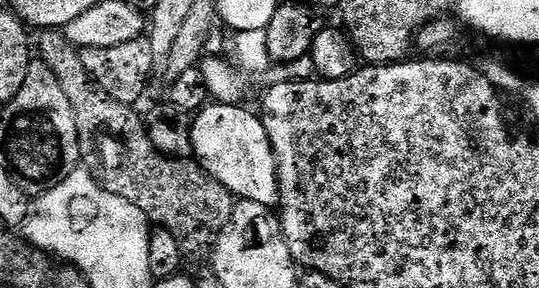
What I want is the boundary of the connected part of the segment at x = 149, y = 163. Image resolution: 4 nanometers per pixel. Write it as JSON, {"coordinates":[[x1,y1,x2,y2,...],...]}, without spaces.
{"coordinates":[[47,29,42,32,43,35,37,39,37,55,42,59,45,65,49,65,49,69,53,69,53,73,57,77,57,81,61,81,61,89,65,92,65,97,69,97,69,105,73,105,73,117,77,121,77,137,79,138,79,158,82,166,90,171,95,179,103,186,106,191,113,193,117,197,121,197,125,201,129,201,129,205,137,205,137,209,141,213,145,213,145,217,152,224,169,229,169,233,173,233,173,237,177,237,177,245,183,250,184,256,191,257,191,255,206,256,208,252,214,248,216,239,219,238,223,224,227,222,231,216,231,208,233,206,233,196,227,188,222,187,213,176,208,175,198,163,191,159,170,159,167,155,160,155,159,150,153,145,153,141,149,141,149,133,147,132,147,124,142,114,138,115,135,112,134,106,117,101,113,97,109,97,109,93,105,93,100,87,94,83,89,77,89,73,85,69,85,65,81,65,81,57,79,56,80,48,74,47,68,41,66,34,59,29]]}

